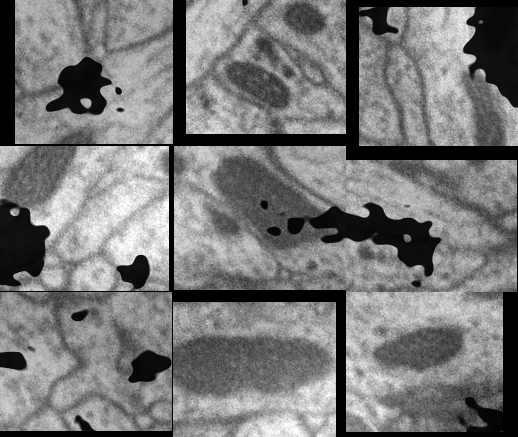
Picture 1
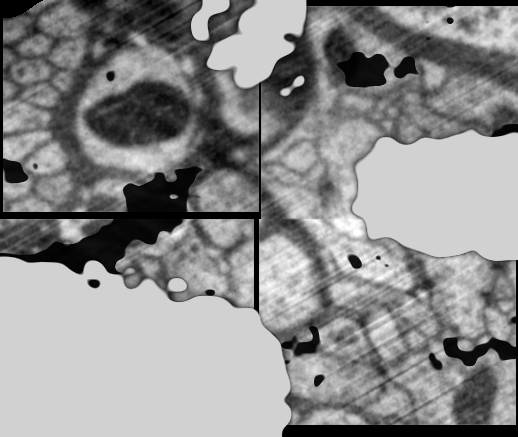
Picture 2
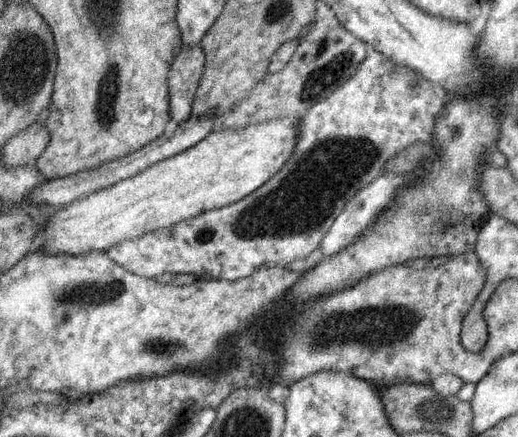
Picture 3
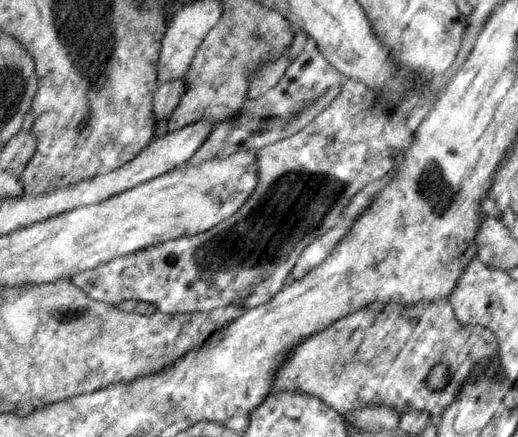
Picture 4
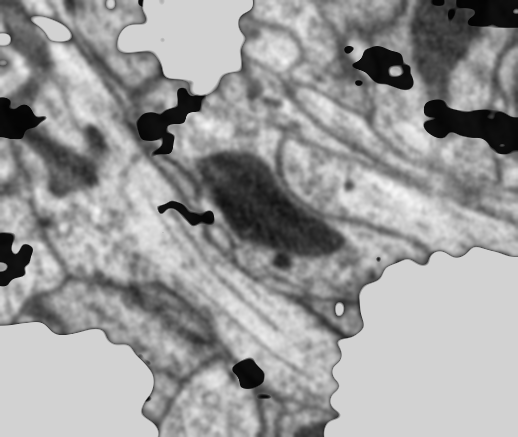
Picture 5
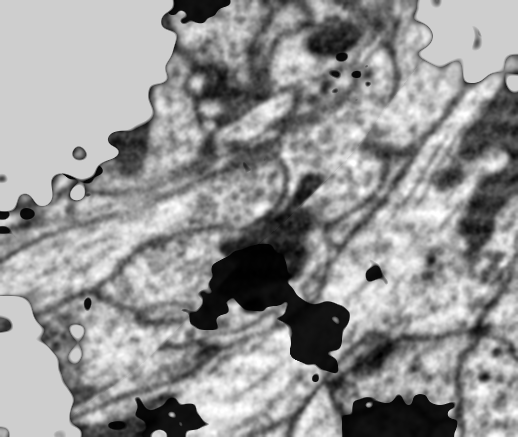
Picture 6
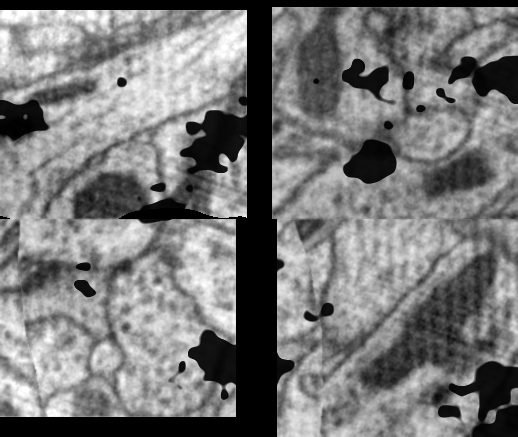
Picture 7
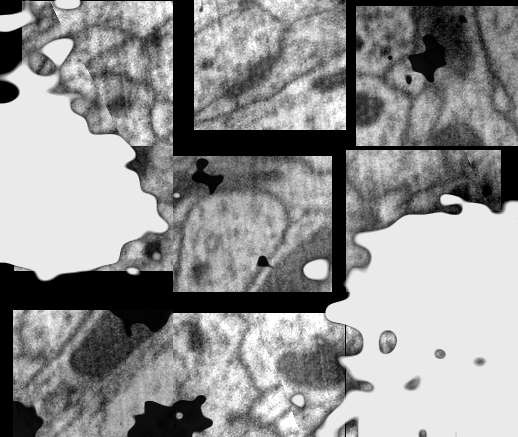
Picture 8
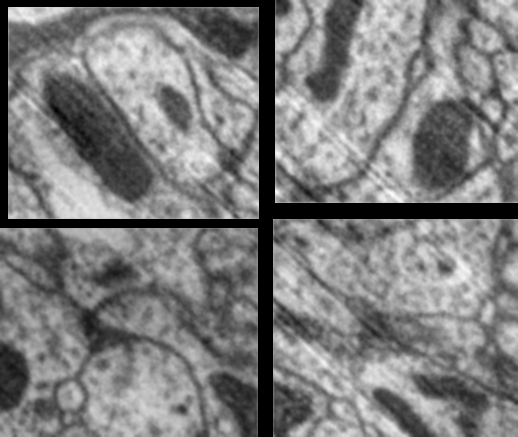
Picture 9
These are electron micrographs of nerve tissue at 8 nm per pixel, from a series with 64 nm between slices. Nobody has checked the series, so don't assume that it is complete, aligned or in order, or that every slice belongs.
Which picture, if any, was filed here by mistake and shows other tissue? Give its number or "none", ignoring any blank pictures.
2

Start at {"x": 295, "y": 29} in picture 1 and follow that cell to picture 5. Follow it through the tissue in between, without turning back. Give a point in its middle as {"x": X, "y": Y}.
{"x": 283, "y": 5}

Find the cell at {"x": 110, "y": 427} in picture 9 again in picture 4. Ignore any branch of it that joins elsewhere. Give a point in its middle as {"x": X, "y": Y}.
{"x": 381, "y": 419}

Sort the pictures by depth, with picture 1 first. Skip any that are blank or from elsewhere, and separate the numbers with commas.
1, 3, 4, 5, 6, 7, 8, 9

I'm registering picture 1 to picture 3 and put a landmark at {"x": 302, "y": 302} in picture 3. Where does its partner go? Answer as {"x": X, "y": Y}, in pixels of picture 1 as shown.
{"x": 287, "y": 332}

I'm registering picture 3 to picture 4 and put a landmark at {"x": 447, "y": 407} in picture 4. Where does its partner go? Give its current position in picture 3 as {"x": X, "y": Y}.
{"x": 485, "y": 367}

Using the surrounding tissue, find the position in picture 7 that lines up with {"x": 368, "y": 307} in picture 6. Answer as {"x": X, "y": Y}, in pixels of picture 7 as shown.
{"x": 29, "y": 228}

